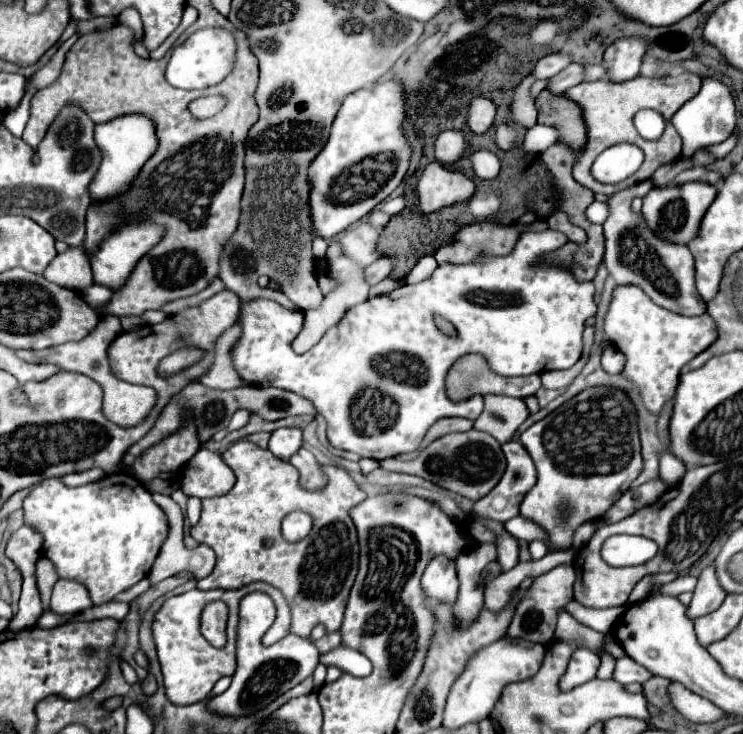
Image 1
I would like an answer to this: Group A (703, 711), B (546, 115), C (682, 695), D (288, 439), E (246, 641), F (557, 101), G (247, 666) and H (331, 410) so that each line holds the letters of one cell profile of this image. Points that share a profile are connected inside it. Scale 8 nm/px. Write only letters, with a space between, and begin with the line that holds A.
A C
B F
D
E G
H

